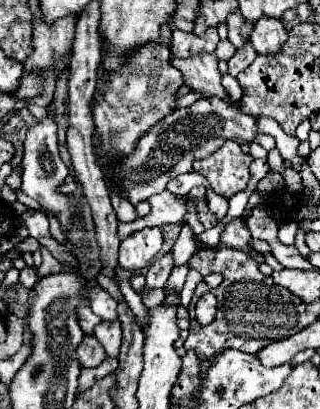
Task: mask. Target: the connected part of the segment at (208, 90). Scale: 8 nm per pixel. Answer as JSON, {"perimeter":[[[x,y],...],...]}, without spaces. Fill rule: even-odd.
{"perimeter":[[[199,52],[191,58],[173,58],[171,64],[183,72],[185,84],[191,86],[201,96],[219,96],[225,102],[229,102],[229,96],[225,94],[221,86],[221,72],[217,68],[217,56],[209,52]]]}

